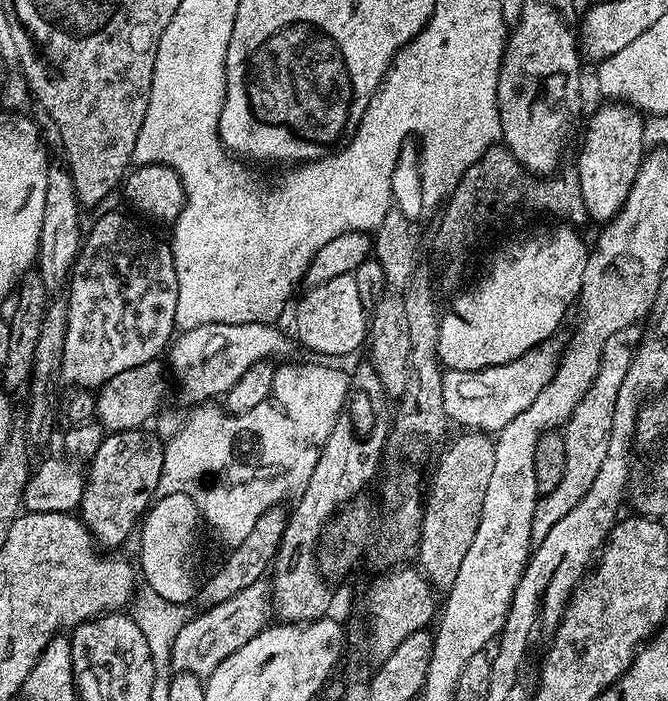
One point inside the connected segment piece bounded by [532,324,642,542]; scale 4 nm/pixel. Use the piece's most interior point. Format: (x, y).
(587, 433)

